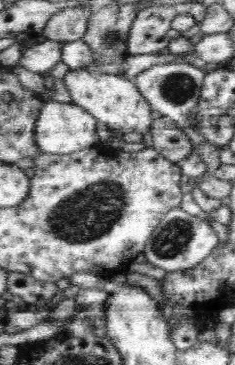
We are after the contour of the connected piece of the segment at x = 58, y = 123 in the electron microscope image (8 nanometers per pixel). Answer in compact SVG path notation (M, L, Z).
M46 101L41 108L40 116L35 125L35 141L42 153L72 154L78 150L95 147L100 143L97 127L100 122L87 110L71 103Z

